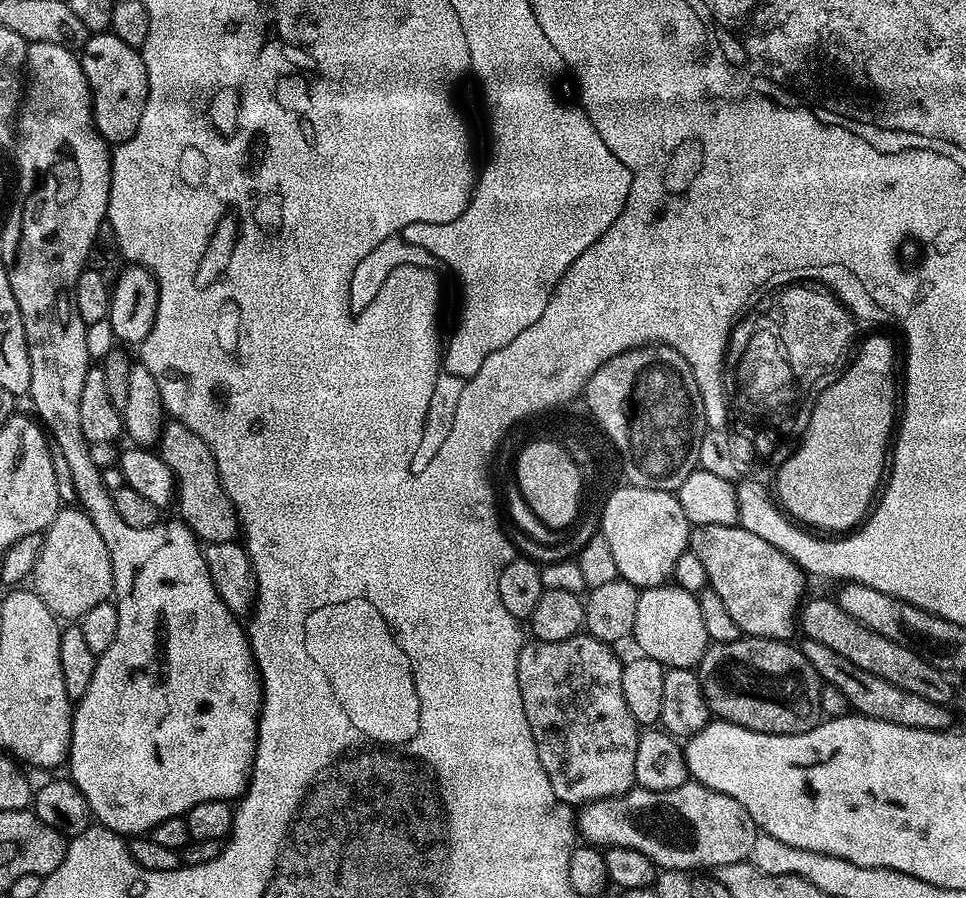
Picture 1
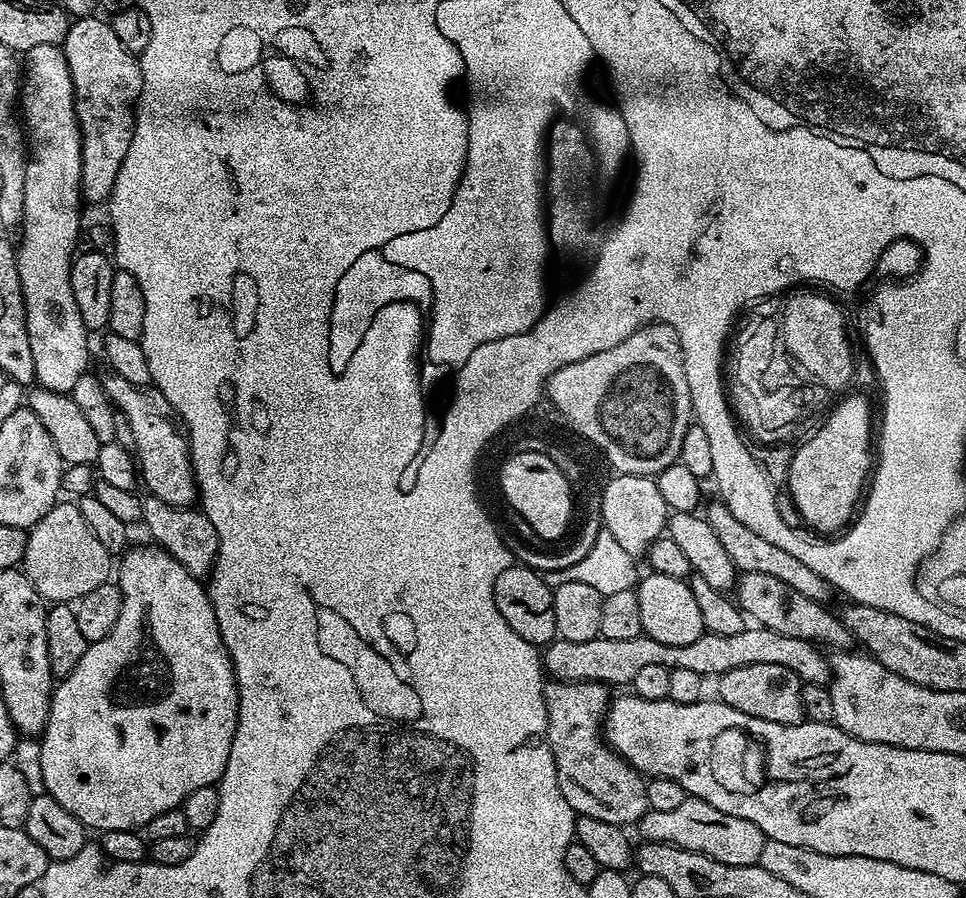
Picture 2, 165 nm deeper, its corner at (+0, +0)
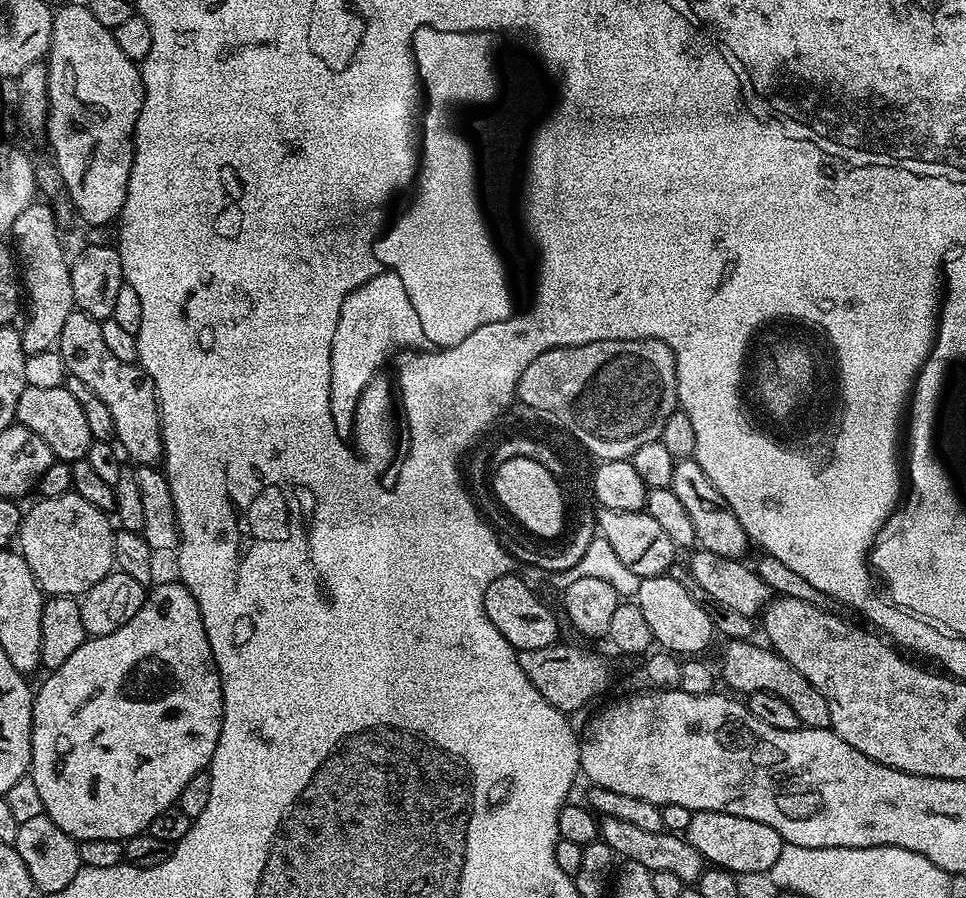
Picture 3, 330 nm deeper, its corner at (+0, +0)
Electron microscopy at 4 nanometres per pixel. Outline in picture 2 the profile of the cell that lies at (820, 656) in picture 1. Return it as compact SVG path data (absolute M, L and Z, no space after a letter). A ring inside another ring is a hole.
M745 626L742 634L714 634L705 632L686 646L666 646L649 636L616 640L597 636L590 642L570 642L559 638L547 645L542 652L542 667L552 680L565 680L571 684L598 682L615 686L631 685L634 674L646 666L666 666L670 670L694 670L694 674L705 678L719 678L738 666L758 666L758 662L769 666L786 666L794 670L804 684L827 685L832 678L829 657L810 640L790 638L790 634L778 634L769 628Z

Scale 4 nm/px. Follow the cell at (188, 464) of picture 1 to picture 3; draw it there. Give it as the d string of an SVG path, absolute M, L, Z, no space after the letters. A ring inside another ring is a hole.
M73 310L63 323L58 343L60 360L64 363L65 373L78 378L106 402L110 415L114 417L115 443L128 456L133 465L156 466L163 461L164 443L160 433L160 407L156 401L154 382L144 372L139 363L118 362L110 354L105 340L102 339L102 326L90 314Z

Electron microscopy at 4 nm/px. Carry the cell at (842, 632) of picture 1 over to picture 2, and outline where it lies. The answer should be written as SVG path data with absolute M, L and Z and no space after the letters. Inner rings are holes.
M739 573L734 585L734 599L745 617L759 627L769 628L778 634L790 634L790 638L810 640L825 649L848 650L853 647L850 630L846 630L843 619L837 613L835 616L828 609L827 603L798 594L798 590L786 586L786 582L778 582L778 578L770 578L770 574Z

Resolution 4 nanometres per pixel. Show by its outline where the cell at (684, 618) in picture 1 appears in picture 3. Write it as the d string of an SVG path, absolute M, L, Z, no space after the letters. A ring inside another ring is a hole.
M675 575L645 576L640 581L640 588L634 597L642 615L650 625L652 639L661 649L677 654L704 654L708 643L714 637L710 614L690 598L690 590L682 586Z

